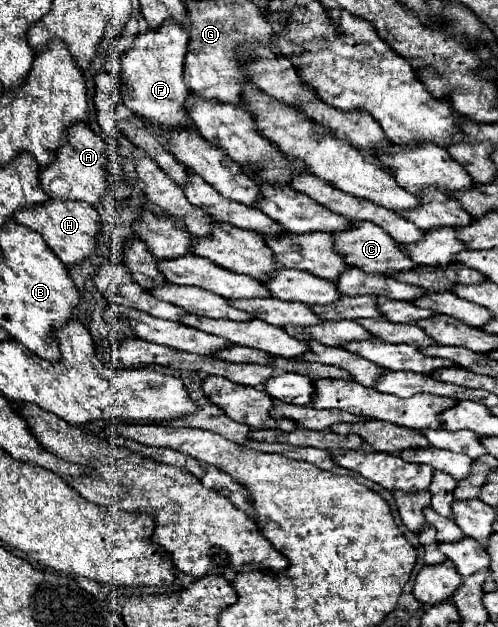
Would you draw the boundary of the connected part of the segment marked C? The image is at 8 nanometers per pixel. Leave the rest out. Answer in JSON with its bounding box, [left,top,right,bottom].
[336,222,414,274]

